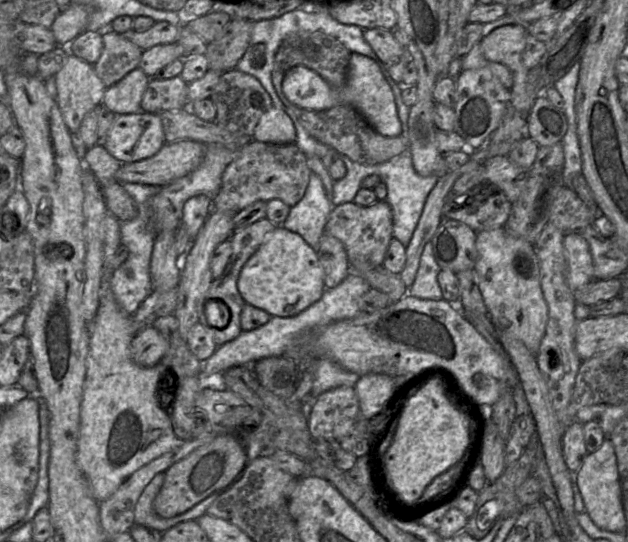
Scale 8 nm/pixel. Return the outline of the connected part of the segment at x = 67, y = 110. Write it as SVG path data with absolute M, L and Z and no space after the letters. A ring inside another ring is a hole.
M70 54L55 74L56 102L70 133L78 132L85 115L102 104L105 85L92 64Z

